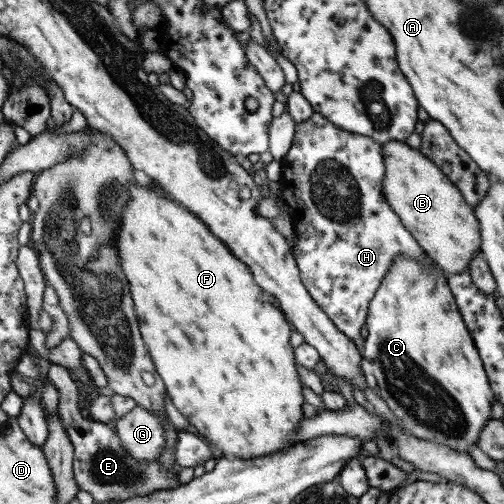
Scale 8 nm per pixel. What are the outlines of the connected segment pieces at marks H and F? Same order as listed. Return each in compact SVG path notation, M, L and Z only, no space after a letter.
M315 112L295 125L294 137L291 150L281 162L282 175L279 180L279 196L289 208L297 240L293 258L299 266L303 286L313 296L314 302L351 342L359 340L358 343L363 343L359 330L364 324L365 312L381 279L387 274L392 258L405 255L420 263L431 261L385 200L382 191L384 166L379 142L336 127L322 114Z
M133 179L128 186L128 193L130 194L130 201L127 203L129 210L123 210L123 214L121 214L123 226L116 234L116 246L119 248L119 254L121 254L123 273L127 275L127 280L131 283L131 292L135 298L135 309L143 339L149 347L158 373L166 383L168 396L175 408L203 437L207 438L207 441L219 452L221 457L249 460L293 446L296 430L305 417L301 413L303 396L301 396L299 376L295 372L295 349L289 342L294 328L287 321L287 316L281 311L277 303L269 304L265 301L263 288L256 282L251 267L235 256L230 247L210 229L206 222L203 222L199 215L196 215L176 199L170 199L169 194L167 197L160 195L149 183L141 184L139 180Z

